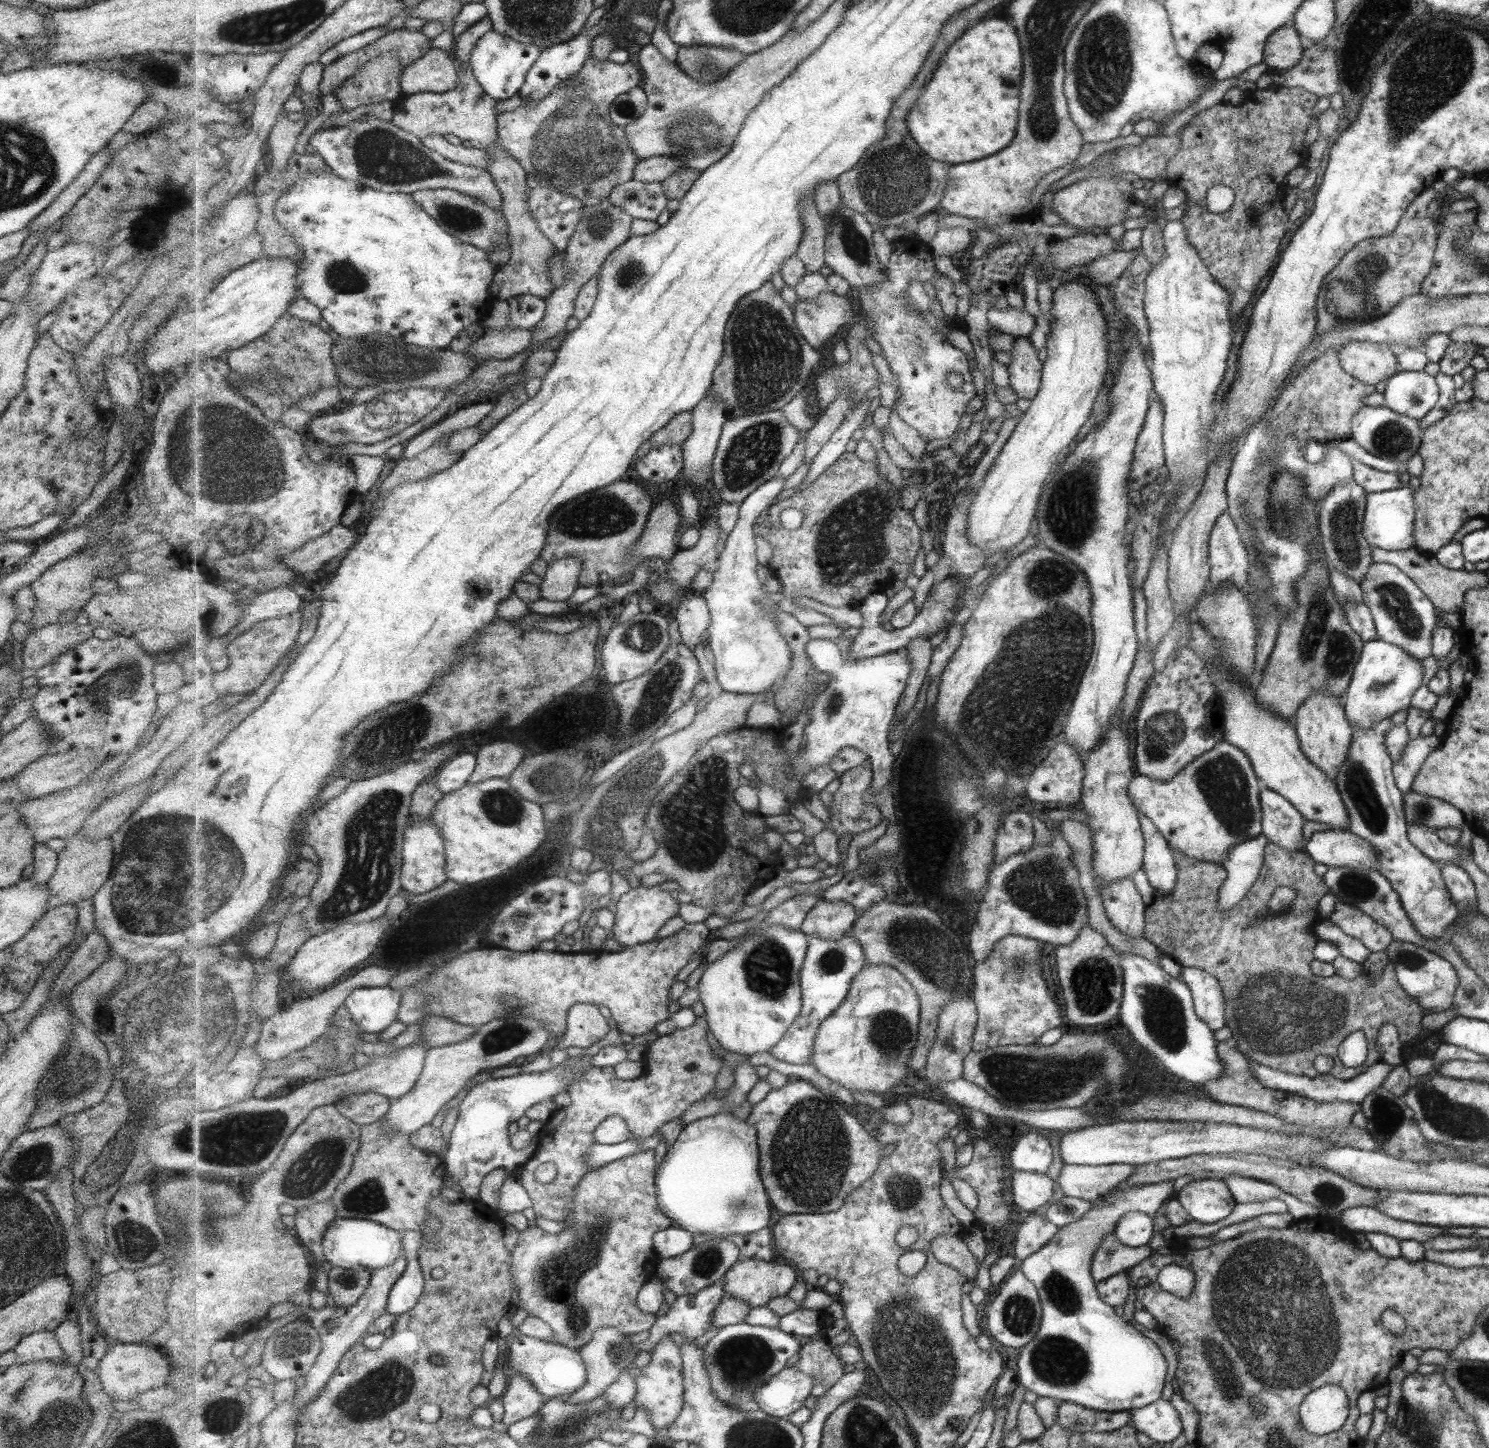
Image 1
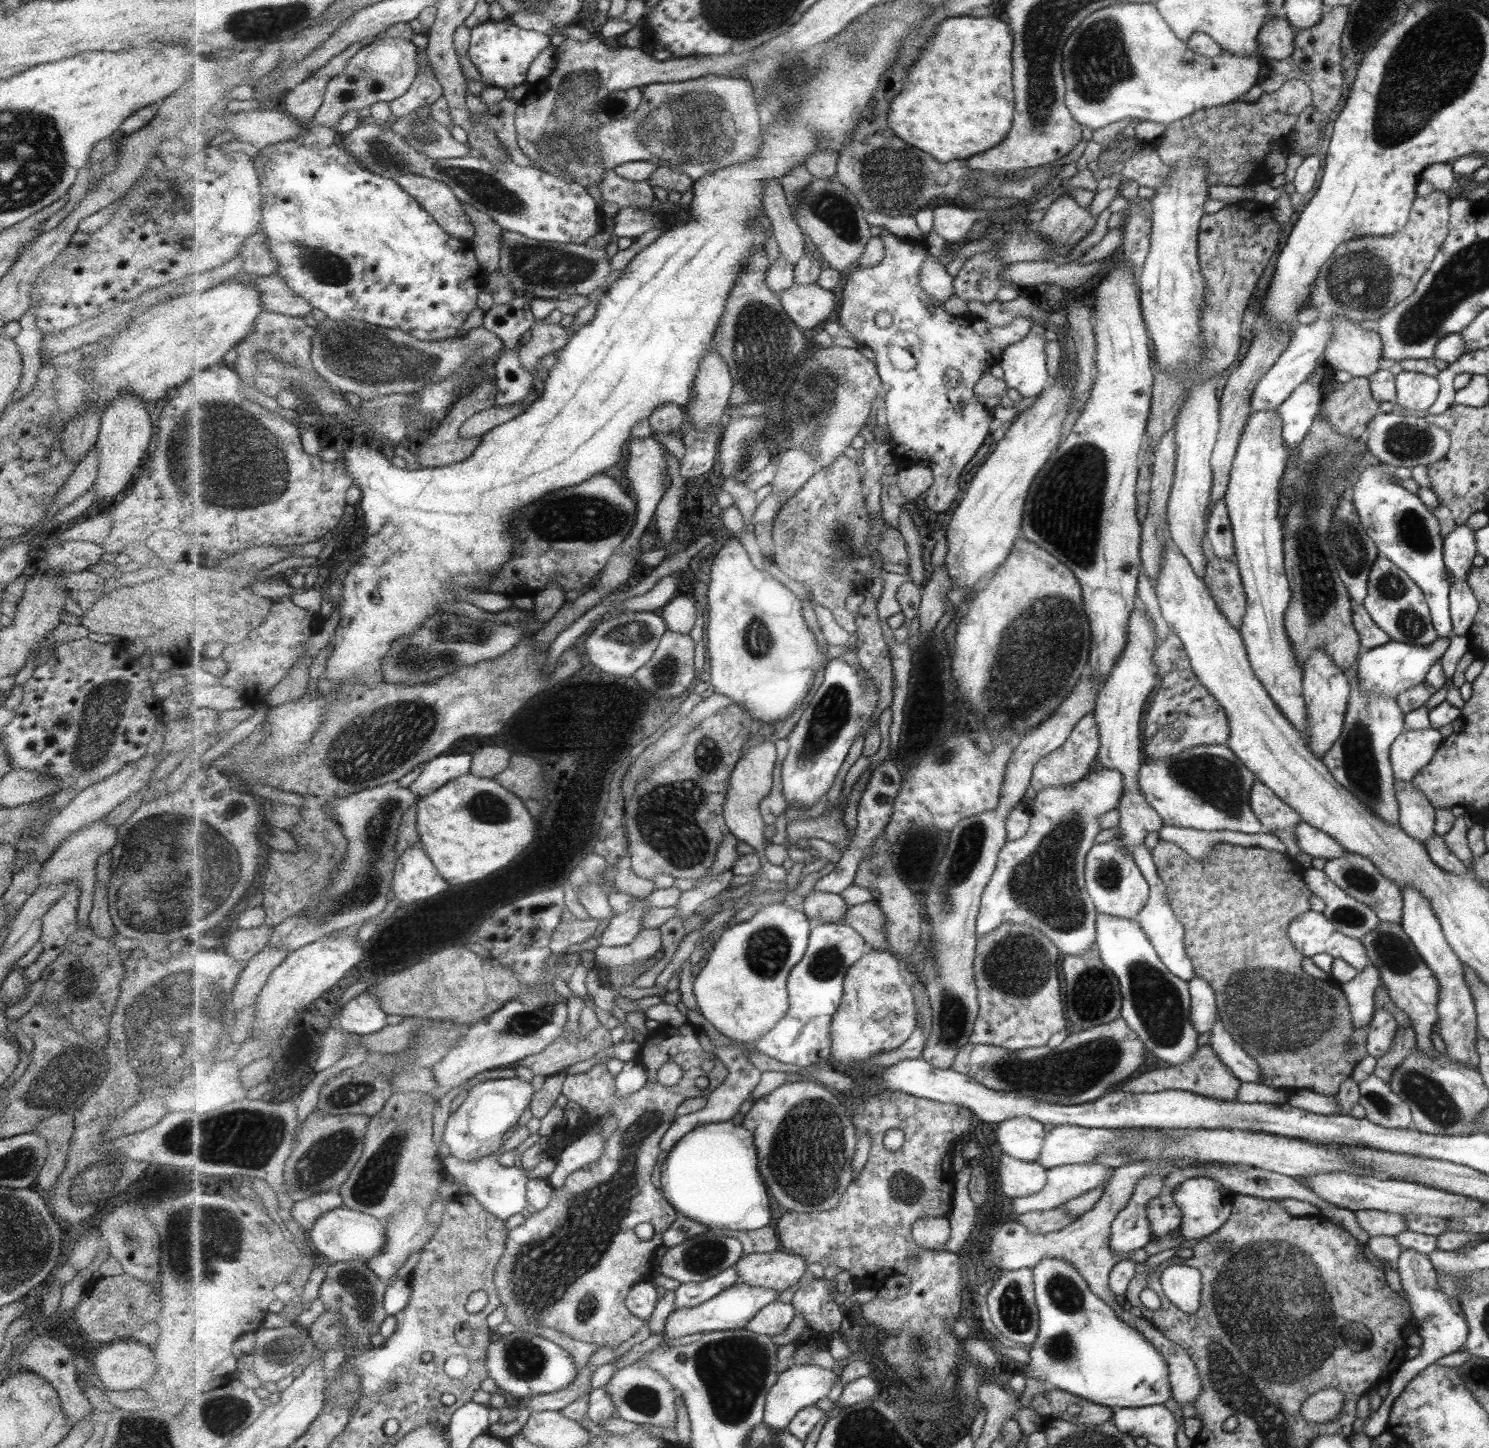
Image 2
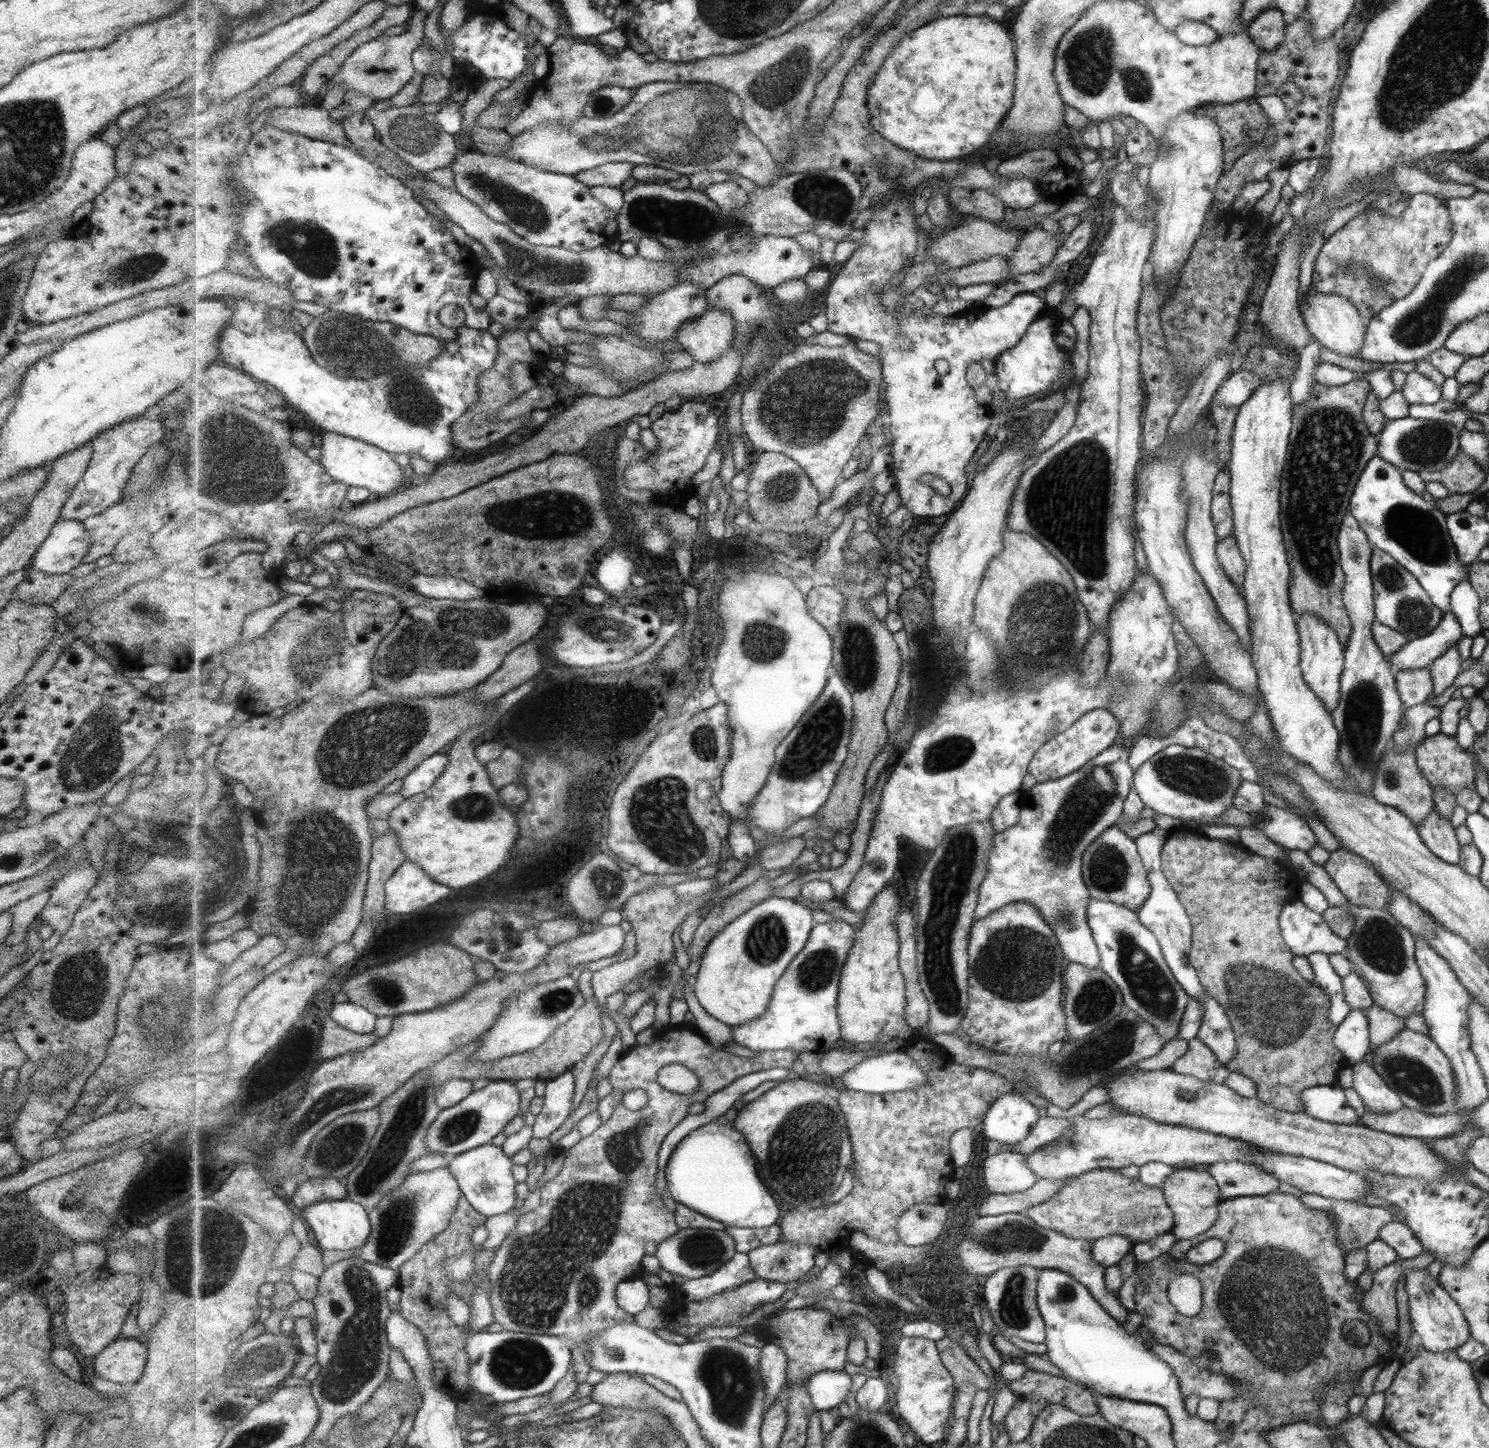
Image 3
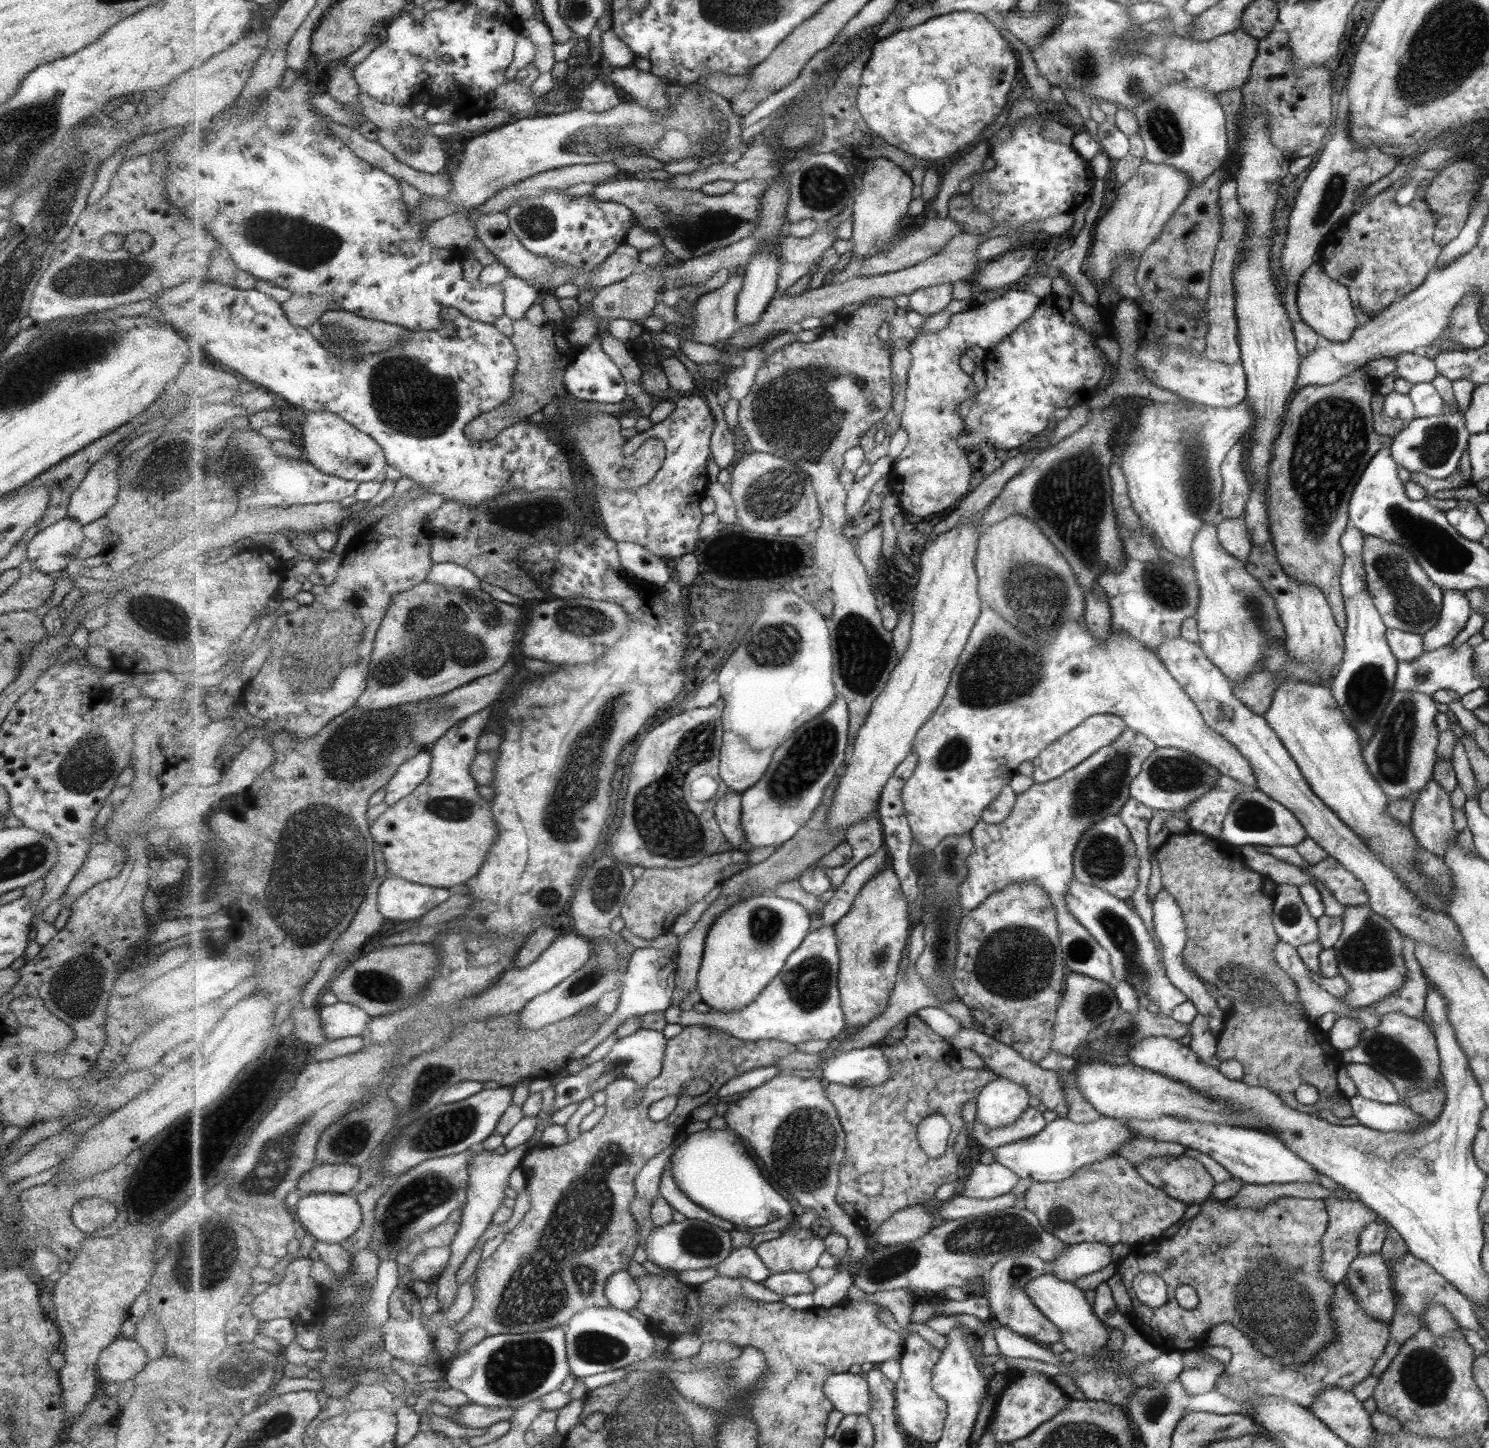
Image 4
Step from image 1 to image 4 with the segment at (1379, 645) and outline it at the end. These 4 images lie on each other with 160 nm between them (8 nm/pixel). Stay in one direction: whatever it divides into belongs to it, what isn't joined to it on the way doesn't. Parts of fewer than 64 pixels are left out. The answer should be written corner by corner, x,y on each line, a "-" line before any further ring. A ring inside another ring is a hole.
1443,590
1442,610
1438,622
1422,634
1424,650
1431,652
1437,648
1447,647
1463,630
1470,612
1465,591

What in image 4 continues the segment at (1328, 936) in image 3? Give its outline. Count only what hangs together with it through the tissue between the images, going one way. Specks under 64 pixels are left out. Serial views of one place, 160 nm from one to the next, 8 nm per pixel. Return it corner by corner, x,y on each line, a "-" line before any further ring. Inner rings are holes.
1276,886
1273,895
1273,928
1279,940
1293,948
1318,940
1317,919
1308,915
1296,886

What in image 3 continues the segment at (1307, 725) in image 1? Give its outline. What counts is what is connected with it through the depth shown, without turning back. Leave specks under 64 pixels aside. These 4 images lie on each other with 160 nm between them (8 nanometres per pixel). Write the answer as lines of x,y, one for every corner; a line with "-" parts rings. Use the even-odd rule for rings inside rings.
1302,612
1297,618
1297,627
1301,648
1299,664
1302,669
1302,679
1331,713
1338,707
1341,699
1341,676
1345,659
1344,645
1338,640
1334,629
1325,621
1319,620
1314,614

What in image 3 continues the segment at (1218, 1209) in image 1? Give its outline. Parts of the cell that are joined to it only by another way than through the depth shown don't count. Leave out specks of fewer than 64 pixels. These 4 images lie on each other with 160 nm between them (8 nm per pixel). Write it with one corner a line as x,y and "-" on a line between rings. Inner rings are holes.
1192,1168
1174,1170
1174,1173
1162,1182
1160,1188
1166,1203
1174,1213
1174,1228
1170,1233
1176,1240
1194,1239
1214,1226
1218,1219
1218,1204
1223,1198
1216,1180
1210,1173

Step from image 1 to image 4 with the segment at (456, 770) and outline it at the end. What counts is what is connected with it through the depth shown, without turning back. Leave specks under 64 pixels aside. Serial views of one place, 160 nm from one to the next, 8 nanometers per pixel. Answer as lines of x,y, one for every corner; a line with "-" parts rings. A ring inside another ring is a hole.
429,749
402,764
399,773
391,779
387,787
383,788
385,790
384,803
391,807
413,794
431,775
432,764
433,755

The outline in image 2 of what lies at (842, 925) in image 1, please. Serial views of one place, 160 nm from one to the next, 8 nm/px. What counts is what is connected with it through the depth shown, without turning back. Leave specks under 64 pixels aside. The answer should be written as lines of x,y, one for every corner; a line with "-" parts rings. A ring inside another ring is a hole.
813,889
803,899
800,908
814,925
825,925
843,922
850,906
839,894

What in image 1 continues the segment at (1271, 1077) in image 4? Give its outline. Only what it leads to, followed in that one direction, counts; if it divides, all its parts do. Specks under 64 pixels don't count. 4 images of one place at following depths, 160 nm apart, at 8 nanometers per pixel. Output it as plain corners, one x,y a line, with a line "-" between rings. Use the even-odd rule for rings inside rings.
1268,843
1263,852
1263,865
1252,878
1254,885
1235,906
1225,911
1218,906
1218,888
1226,880
1226,869
1219,864
1187,858
1173,849
1170,851
1177,869
1176,881
1170,892
1162,893
1153,888
1153,901
1146,905
1144,939
1180,966
1200,968
1219,981
1224,996
1225,1026
1231,1030
1231,1042
1247,1060
1273,1070
1315,1078
1319,1073
1313,1068
1313,1060
1316,1056
1326,1055
1333,1059
1333,1066
1325,1075
1349,1080
1379,1061
1376,1038
1384,1024
1395,1026
1402,1051
1404,1044
1418,1040
1425,1042
1433,1035
1427,1036
1422,1031
1421,1018
1429,1012
1421,1008
1418,1001
1409,996
1398,983
1395,964
1388,962
1381,974
1371,980
1363,974
1345,980
1335,974
1322,977
1313,973
1310,962
1314,959
1314,946
1318,940
1312,935
1311,929
1315,923
1319,923
1318,902
1328,893
1328,888
1324,880
1313,874
1313,860
1303,850
1287,851
-
1278,886
1291,887
1297,893
1287,909
1277,915
1267,915
1268,900
-
1356,1030
1362,1032
1367,1039
1367,1059
1359,1067
1343,1068
1337,1047

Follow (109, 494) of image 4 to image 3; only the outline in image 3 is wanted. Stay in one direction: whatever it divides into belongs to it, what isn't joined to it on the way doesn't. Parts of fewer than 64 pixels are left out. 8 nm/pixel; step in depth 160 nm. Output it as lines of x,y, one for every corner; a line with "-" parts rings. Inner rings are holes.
135,417
111,425
111,430
101,432
99,436
92,438
90,461
80,481
72,488
67,500
62,504
58,520
82,521
121,502
123,488
130,477
131,469
151,445
165,439
170,427
169,422
161,419
148,420

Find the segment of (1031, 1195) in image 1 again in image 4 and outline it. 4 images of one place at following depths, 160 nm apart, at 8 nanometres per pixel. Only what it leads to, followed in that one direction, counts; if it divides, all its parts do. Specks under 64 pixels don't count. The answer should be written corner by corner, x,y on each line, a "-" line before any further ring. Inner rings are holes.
998,1162
978,1163
965,1183
963,1195
978,1199
992,1199
1014,1190
1020,1178

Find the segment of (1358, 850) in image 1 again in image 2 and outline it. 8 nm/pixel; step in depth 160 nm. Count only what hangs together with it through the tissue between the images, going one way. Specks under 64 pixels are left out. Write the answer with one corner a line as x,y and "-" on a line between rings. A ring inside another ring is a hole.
1299,822
1293,827
1295,832
1294,842
1301,852
1313,857
1331,860
1345,855
1346,849
1342,848
1333,837
1327,836
1321,829

